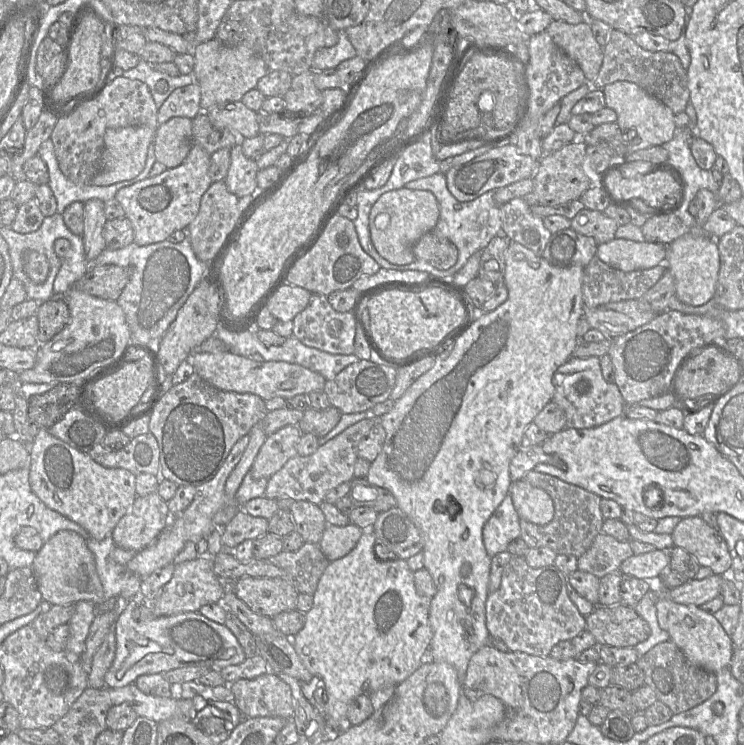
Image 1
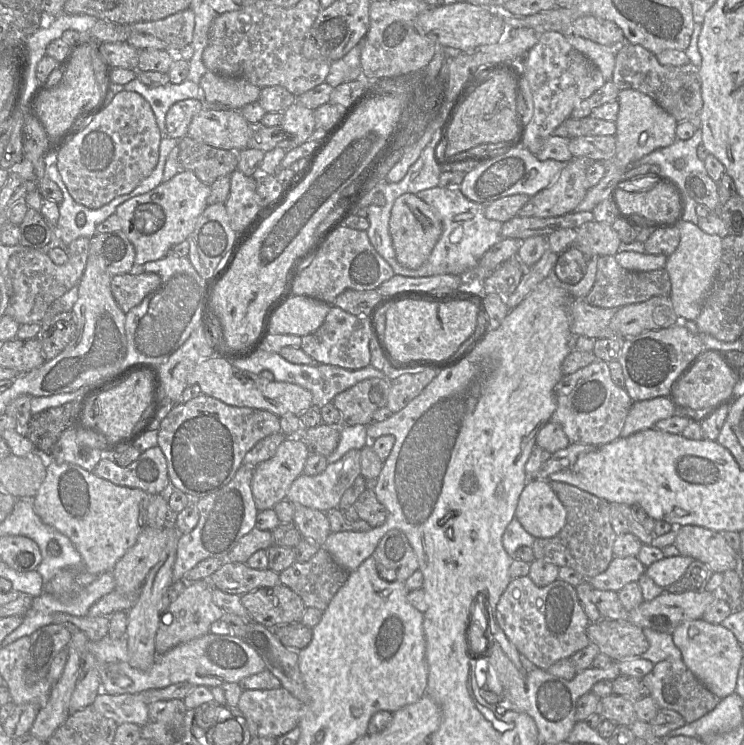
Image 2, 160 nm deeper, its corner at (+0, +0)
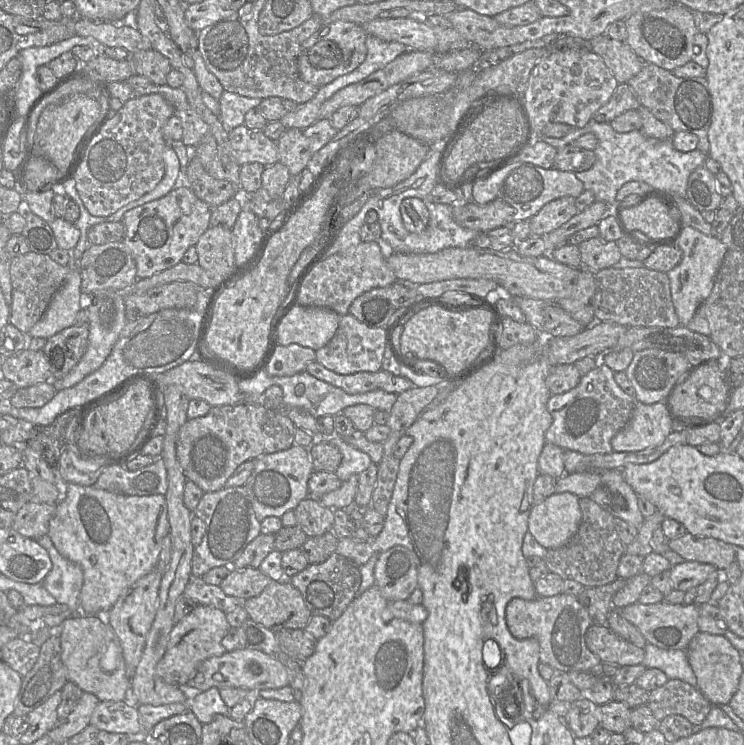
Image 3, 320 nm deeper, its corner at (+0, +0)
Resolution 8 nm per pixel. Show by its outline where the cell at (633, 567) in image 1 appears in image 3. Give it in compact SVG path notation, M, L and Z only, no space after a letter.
M684 561L669 569L672 586L683 592L704 583L709 577L718 577L721 572L713 565L696 561Z

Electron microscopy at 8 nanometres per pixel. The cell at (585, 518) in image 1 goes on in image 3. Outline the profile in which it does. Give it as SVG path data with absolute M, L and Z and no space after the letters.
M590 497L579 498L582 519L575 535L562 547L547 549L543 558L549 570L563 580L571 579L584 587L609 584L617 578L617 569L626 546L620 540L614 526L614 516Z

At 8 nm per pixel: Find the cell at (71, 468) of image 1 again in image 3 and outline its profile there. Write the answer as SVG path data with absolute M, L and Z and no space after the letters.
M68 483L64 489L64 495L56 504L55 515L49 522L48 536L57 551L67 560L78 565L83 572L83 585L80 591L79 604L77 611L72 611L72 614L77 616L101 616L110 611L117 600L124 595L128 589L133 586L139 579L147 575L149 572L156 569L159 554L162 548L162 541L164 537L170 534L170 524L168 520L167 503L164 495L150 495L150 496L129 496L112 493L93 486L83 486L80 484Z

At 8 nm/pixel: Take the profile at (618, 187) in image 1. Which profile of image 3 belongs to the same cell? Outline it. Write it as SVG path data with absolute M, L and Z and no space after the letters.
M655 198L625 209L622 219L628 233L638 236L643 233L652 244L667 243L676 236L675 221L665 206Z

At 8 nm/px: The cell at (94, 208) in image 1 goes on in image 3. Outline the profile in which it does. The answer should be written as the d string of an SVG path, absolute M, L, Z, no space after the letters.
M100 290L90 296L81 293L81 309L85 310L89 319L89 336L86 351L77 365L64 377L53 379L51 382L57 391L72 387L81 382L86 376L99 369L109 357L118 341L126 323L126 306L124 293L114 290Z

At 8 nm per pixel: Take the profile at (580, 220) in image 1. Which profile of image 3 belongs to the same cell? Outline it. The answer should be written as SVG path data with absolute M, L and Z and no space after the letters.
M600 237L582 242L579 250L583 268L595 273L612 267L622 257L616 242L607 242Z

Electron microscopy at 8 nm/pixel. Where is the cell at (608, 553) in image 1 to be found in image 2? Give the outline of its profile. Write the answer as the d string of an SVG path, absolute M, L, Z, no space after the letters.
M614 556L604 572L585 581L588 581L594 589L618 592L627 583L637 582L645 574L645 569L637 556L625 558Z

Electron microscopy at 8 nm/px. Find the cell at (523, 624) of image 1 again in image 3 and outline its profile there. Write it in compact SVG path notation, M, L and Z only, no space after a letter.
M560 593L551 597L537 597L534 600L513 598L506 606L505 618L513 637L519 640L538 640L541 663L548 664L560 672L580 671L594 674L597 681L589 691L588 697L598 706L613 700L616 687L610 677L604 675L603 662L586 645L585 633L592 621L576 596Z

